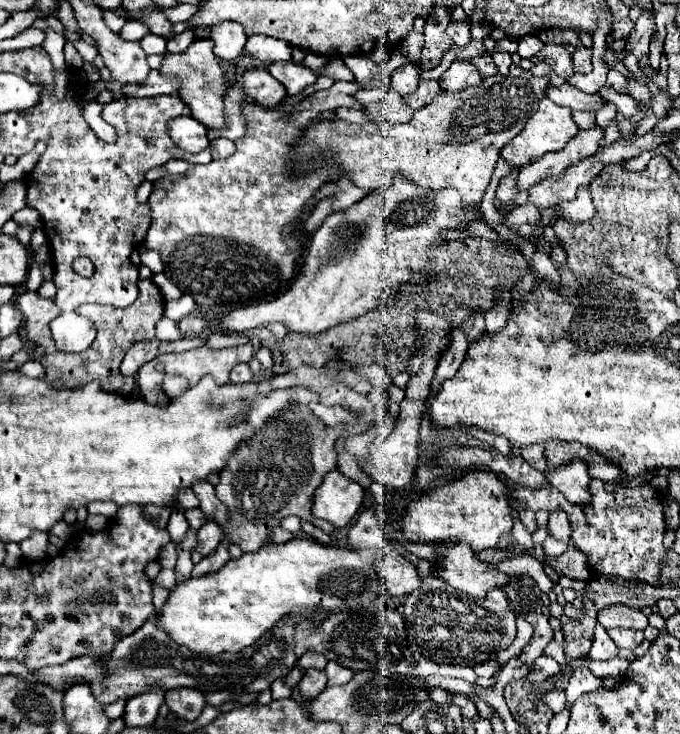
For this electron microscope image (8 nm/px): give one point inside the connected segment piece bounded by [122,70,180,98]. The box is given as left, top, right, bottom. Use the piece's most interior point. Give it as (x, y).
(155, 84)

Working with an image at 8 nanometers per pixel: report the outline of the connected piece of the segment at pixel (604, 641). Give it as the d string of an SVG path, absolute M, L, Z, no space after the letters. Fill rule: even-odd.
M596 624L594 628L594 642L590 650L590 658L594 660L610 660L616 656L616 644L608 636L606 628L602 624Z

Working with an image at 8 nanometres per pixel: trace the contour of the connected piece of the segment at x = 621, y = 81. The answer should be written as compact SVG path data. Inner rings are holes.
M610 70L610 72L608 72L606 86L612 88L612 90L616 90L616 92L620 92L620 94L624 94L626 88L628 88L628 78L626 78L624 74L620 74L618 70Z

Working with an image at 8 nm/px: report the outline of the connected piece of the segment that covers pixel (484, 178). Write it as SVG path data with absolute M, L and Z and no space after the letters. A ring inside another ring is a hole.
M520 68L512 76L516 80L498 80L498 74L484 78L482 84L470 86L460 94L442 92L434 102L416 110L414 118L406 124L368 122L358 126L346 120L316 122L298 142L294 164L296 168L308 168L318 160L334 162L352 184L368 192L390 186L395 175L400 174L404 180L428 190L454 188L462 196L462 208L476 208L490 184L502 146L520 134L546 94L548 76L524 74Z

